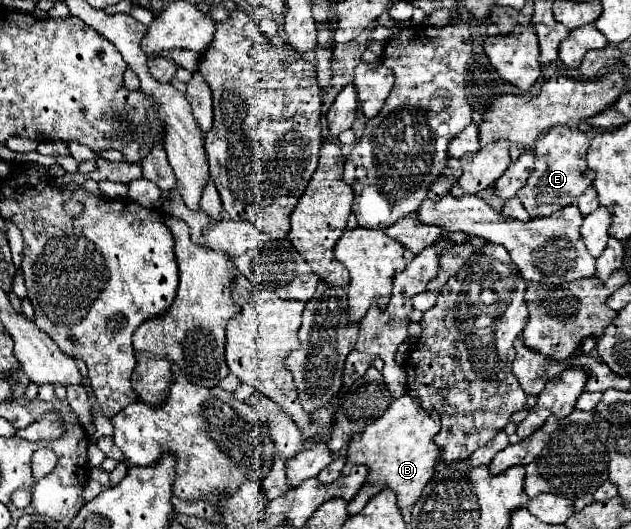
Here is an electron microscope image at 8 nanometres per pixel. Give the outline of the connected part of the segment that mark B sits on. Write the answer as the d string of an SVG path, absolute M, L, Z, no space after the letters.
M404 394L398 400L392 400L380 418L352 436L346 452L346 466L350 468L356 464L364 464L368 468L366 484L382 482L396 492L400 508L412 506L434 476L434 466L440 458L440 448L434 444L434 436L438 430L438 414L434 410L424 412L416 398Z

